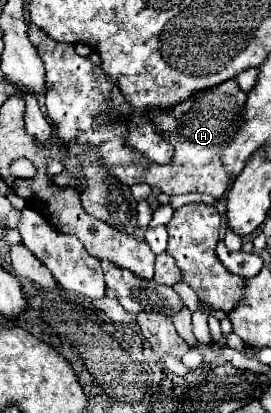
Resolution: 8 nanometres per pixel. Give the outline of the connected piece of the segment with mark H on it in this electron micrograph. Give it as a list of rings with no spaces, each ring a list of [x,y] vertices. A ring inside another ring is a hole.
[[[28,24],[28,38],[36,46],[46,66],[48,116],[54,122],[60,140],[74,156],[84,148],[84,144],[98,148],[102,154],[102,164],[128,186],[146,182],[160,188],[168,196],[206,192],[214,198],[222,198],[226,194],[230,178],[222,168],[220,152],[236,128],[240,128],[242,108],[246,102],[246,94],[238,88],[236,80],[228,80],[220,86],[220,100],[218,88],[210,88],[194,94],[190,100],[184,100],[184,104],[174,106],[168,114],[150,112],[162,136],[166,136],[176,148],[172,164],[154,164],[124,144],[126,134],[122,128],[128,126],[126,116],[130,114],[130,106],[124,102],[124,96],[118,92],[118,88],[108,82],[102,68],[94,68],[86,56],[76,54],[72,44],[52,40],[34,24]]]

